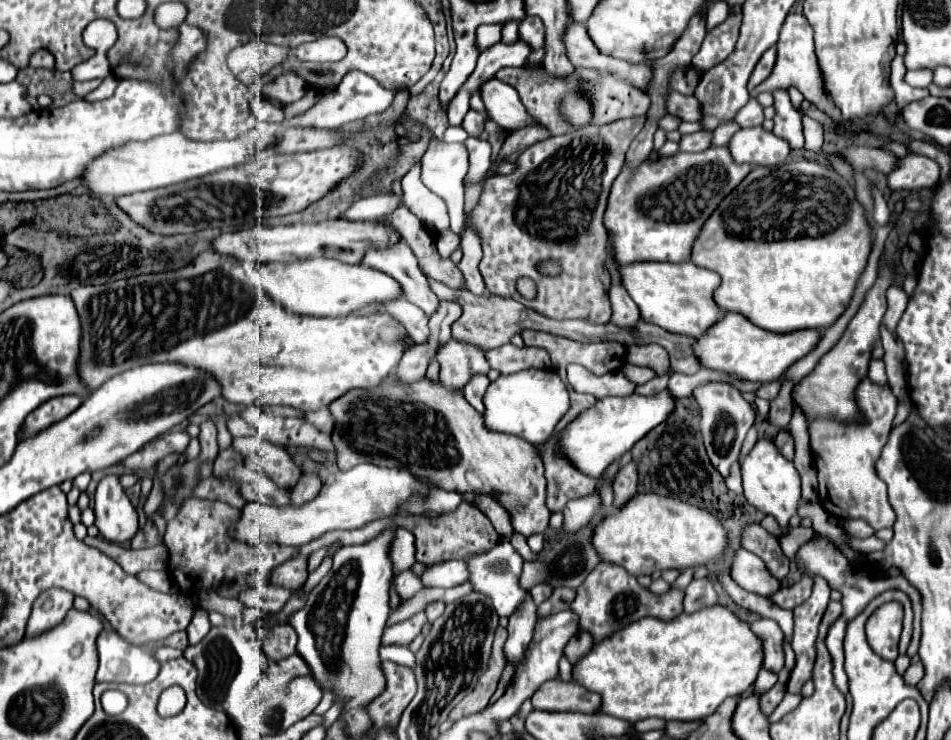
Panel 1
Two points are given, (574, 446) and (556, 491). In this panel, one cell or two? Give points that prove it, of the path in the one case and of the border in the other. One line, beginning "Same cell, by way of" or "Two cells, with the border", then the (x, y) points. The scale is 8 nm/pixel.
Two cells, with the border (557, 440), (558, 449), (562, 453), (566, 453), (570, 457), (570, 461), (578, 469), (582, 469), (584, 473), (598, 479)

